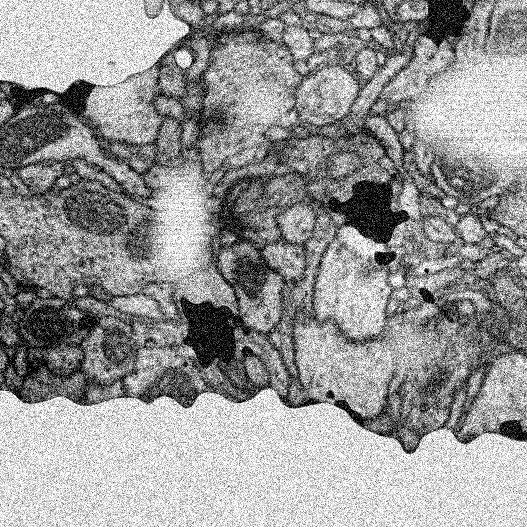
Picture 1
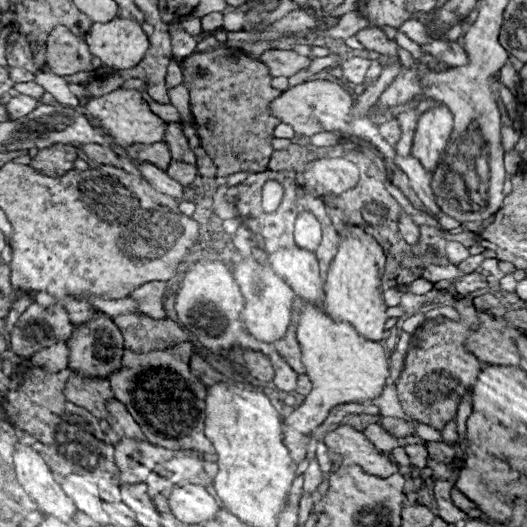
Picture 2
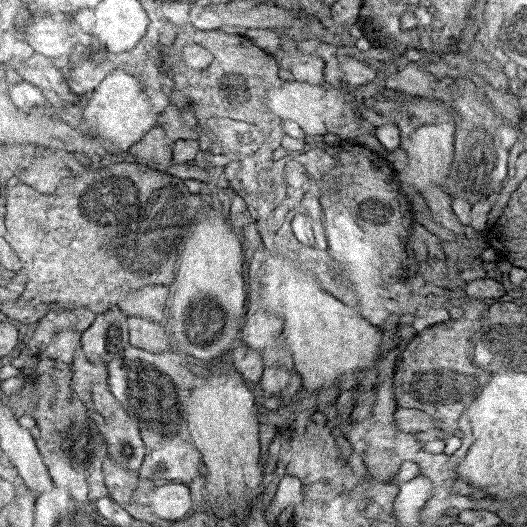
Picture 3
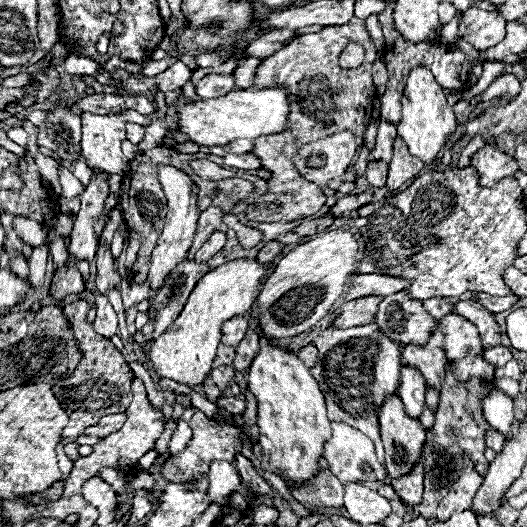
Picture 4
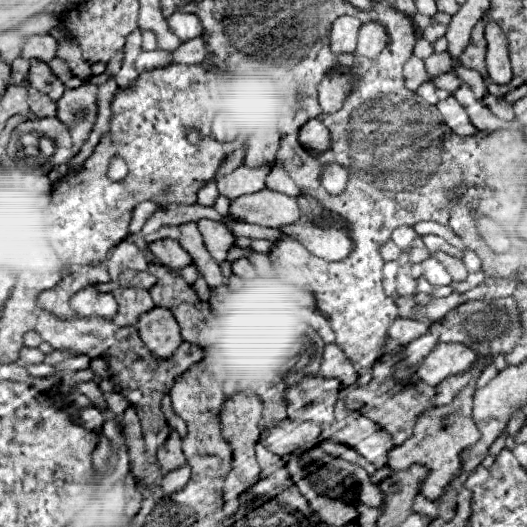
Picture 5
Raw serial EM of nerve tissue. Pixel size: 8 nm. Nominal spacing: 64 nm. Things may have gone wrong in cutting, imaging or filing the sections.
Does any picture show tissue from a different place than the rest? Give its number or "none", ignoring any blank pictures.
5

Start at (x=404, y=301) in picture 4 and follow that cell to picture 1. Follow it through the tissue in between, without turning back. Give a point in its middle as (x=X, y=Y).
(x=109, y=352)

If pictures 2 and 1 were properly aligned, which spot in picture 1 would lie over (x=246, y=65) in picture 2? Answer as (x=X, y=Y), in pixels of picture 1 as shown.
(x=266, y=43)

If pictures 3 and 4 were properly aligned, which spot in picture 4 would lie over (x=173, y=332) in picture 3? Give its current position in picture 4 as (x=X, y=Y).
(x=324, y=311)

